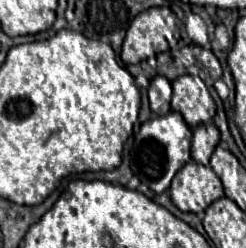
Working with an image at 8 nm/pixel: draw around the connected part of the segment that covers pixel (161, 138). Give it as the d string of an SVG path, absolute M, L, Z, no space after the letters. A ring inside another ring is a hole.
M168 112L164 118L150 118L142 124L140 132L134 136L134 150L130 168L134 176L140 178L150 190L162 194L170 188L172 178L176 172L190 160L190 144L192 144L192 130L176 112Z

